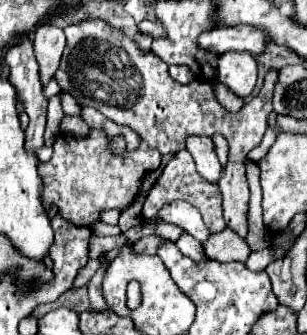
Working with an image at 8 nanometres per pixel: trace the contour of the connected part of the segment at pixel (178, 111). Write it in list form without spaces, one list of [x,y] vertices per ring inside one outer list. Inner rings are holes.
[[[101,18],[83,20],[79,24],[67,26],[65,36],[67,36],[67,46],[65,46],[65,52],[63,52],[63,58],[61,58],[61,66],[55,72],[55,80],[59,82],[61,90],[71,94],[81,106],[91,106],[91,108],[99,110],[103,116],[107,116],[111,122],[137,130],[137,134],[149,146],[157,148],[161,154],[175,154],[179,150],[183,150],[185,148],[185,138],[191,136],[191,134],[195,134],[195,136],[213,136],[213,132],[221,132],[227,138],[227,142],[229,142],[229,160],[227,160],[227,166],[225,166],[225,184],[229,184],[229,186],[225,186],[223,202],[227,202],[225,206],[229,206],[229,208],[225,208],[225,222],[241,238],[247,238],[249,184],[247,184],[243,160],[249,154],[249,150],[253,150],[261,142],[261,138],[267,130],[267,116],[269,116],[269,112],[273,112],[271,98],[273,98],[273,86],[277,82],[277,72],[275,70],[267,72],[261,92],[253,100],[249,100],[239,112],[227,112],[217,102],[211,84],[197,82],[197,80],[193,80],[189,84],[175,82],[169,76],[167,64],[161,62],[161,58],[157,58],[153,52],[137,50],[137,46],[133,46],[131,38],[127,38],[121,30],[111,28]]]

